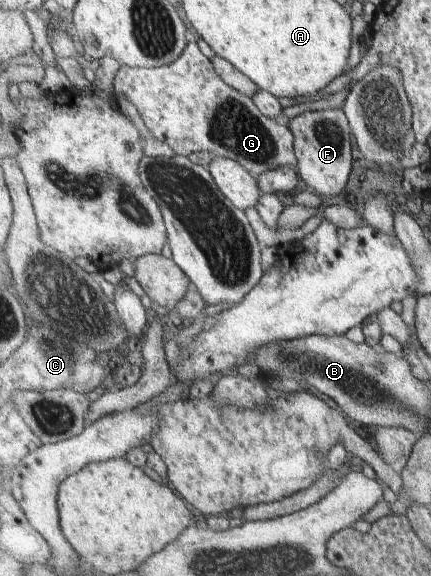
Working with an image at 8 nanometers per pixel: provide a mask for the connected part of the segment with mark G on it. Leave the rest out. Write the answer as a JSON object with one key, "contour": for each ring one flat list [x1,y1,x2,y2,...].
{"contour":[[190,39,187,48,172,64,150,68,121,64,114,77,114,96,127,96,152,136,165,142,176,154,186,157,192,152,202,152,207,157,231,158,256,178,285,166,298,172,295,134,290,126,270,118,253,97,224,82,196,41]]}

